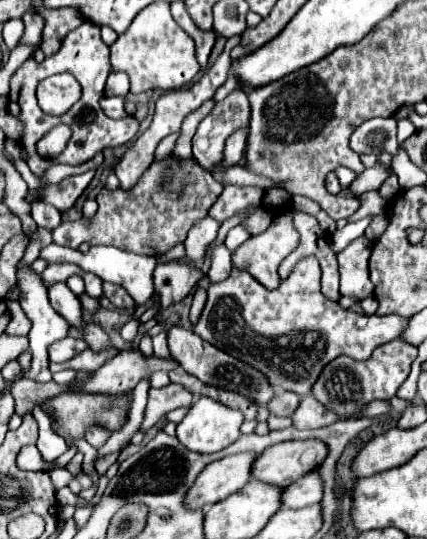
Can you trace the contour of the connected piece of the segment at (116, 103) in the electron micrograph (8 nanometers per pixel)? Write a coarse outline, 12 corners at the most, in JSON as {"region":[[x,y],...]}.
{"region":[[103,97],[101,109],[113,119],[127,115],[125,97]]}

